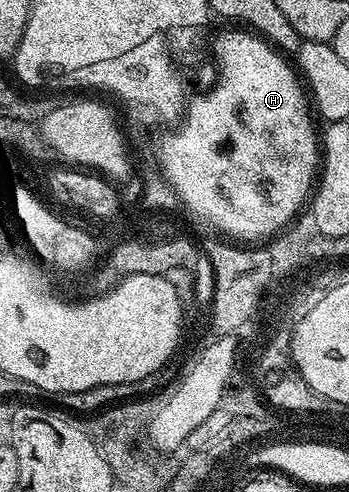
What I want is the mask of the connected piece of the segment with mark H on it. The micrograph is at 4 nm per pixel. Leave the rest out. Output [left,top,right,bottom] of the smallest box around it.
[159,29,319,241]

